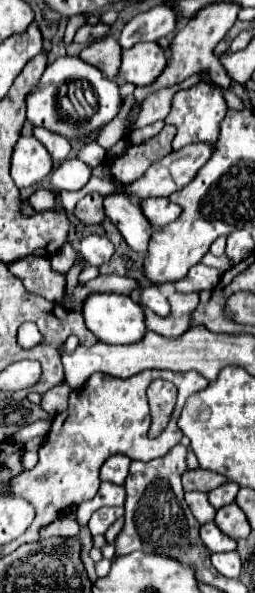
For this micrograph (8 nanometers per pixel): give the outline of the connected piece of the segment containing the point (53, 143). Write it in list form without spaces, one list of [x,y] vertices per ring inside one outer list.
[[[45,128],[33,130],[33,136],[47,148],[47,152],[51,154],[55,164],[61,164],[69,156],[69,152],[71,152],[71,142],[67,138],[57,136],[57,134],[53,134],[53,132],[45,130]]]

